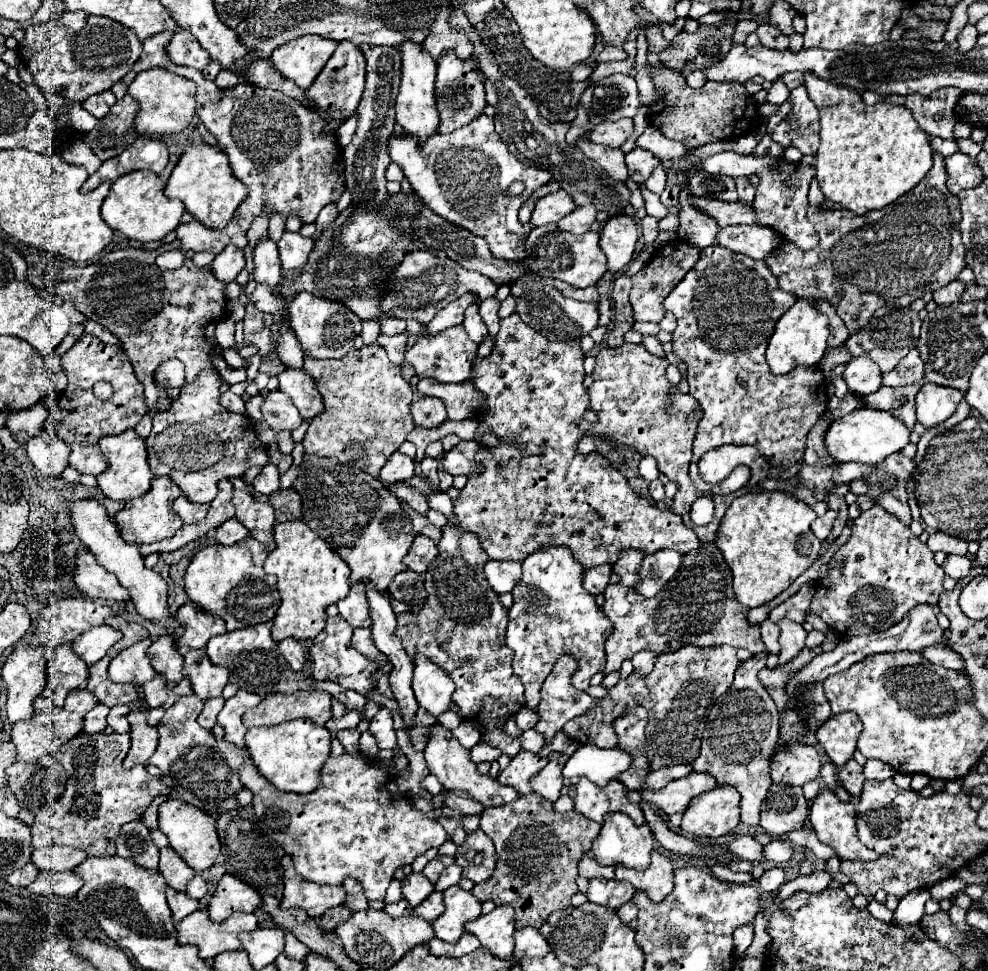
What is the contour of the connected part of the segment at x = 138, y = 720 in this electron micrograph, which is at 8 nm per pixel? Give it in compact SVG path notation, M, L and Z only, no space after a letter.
M132 710L128 714L128 722L132 726L130 728L132 746L130 746L128 756L124 758L124 768L132 768L136 764L146 764L158 744L158 732L156 732L156 728L146 724L146 712Z

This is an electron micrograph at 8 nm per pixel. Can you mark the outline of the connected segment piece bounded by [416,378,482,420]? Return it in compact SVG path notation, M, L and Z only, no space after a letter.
M420 380L416 390L422 396L436 396L442 398L446 402L448 408L448 418L450 420L464 420L468 418L474 410L476 404L480 404L482 394L478 394L470 380L466 380L464 384L436 384L434 380Z

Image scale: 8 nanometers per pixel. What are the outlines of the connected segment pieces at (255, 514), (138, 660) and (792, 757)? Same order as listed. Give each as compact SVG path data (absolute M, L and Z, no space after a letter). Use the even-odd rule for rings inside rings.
M234 490L232 504L236 506L236 520L248 528L250 536L264 546L270 546L274 540L274 508L268 502L258 502L250 492L242 490Z
M142 640L140 644L134 644L132 648L122 650L116 658L112 658L108 666L110 680L116 684L136 684L144 686L146 682L154 680L158 674L150 666L150 660L146 656L146 648L152 644L152 640Z
M794 744L790 752L780 752L770 762L770 776L774 784L786 786L804 786L812 782L820 774L820 754L814 746L808 744Z

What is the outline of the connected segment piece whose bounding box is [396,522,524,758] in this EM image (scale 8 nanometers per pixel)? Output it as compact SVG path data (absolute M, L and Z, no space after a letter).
M446 522L442 526L438 550L440 556L424 574L424 584L428 586L426 606L410 622L408 616L398 616L396 634L412 660L418 654L428 656L428 660L450 674L456 684L452 700L460 708L458 716L462 720L476 720L480 724L482 740L512 758L520 752L520 744L498 726L524 706L524 686L512 672L514 652L504 640L508 610L482 574L488 556L474 534Z

